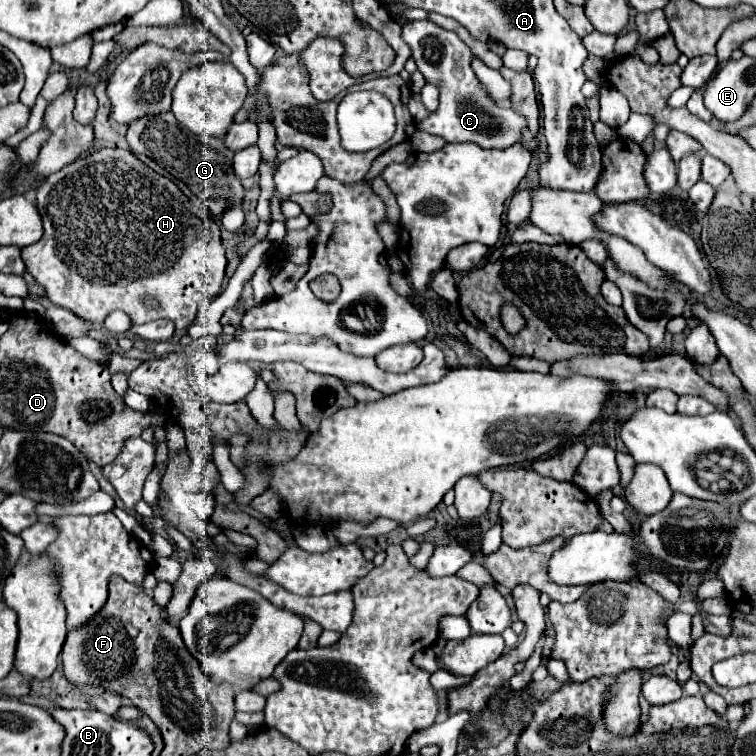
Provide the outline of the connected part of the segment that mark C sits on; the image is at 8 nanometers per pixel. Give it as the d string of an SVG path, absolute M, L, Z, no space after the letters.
M406 21L402 25L402 39L412 49L412 57L426 83L440 91L438 109L426 117L418 129L438 135L448 143L476 143L482 149L508 149L522 141L522 131L528 127L526 119L518 115L518 111L502 109L490 99L470 67L474 59L470 47L460 41L456 33L442 29L432 21Z

